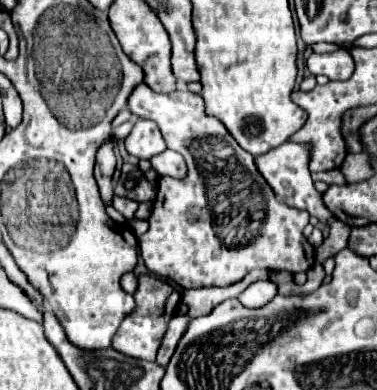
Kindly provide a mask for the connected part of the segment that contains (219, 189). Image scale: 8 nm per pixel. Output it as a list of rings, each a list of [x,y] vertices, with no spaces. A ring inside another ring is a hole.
[[[140,83],[130,99],[128,99],[128,109],[136,117],[152,119],[158,123],[162,137],[166,141],[166,147],[172,151],[178,151],[188,165],[188,175],[184,179],[174,179],[164,176],[158,179],[157,195],[154,205],[152,205],[152,215],[150,215],[150,229],[140,237],[140,249],[142,249],[142,259],[146,267],[166,279],[176,281],[184,289],[192,287],[226,287],[230,283],[240,281],[248,271],[252,269],[268,269],[268,271],[290,271],[290,273],[302,273],[308,271],[314,263],[314,247],[308,243],[308,239],[302,235],[304,227],[308,225],[308,213],[284,205],[272,187],[266,183],[266,179],[260,175],[260,171],[254,165],[254,157],[240,149],[236,141],[230,137],[228,129],[216,121],[214,117],[208,117],[204,113],[204,101],[200,95],[186,91],[174,91],[174,93],[156,93],[148,89],[148,85]],[[208,205],[268,205],[260,235],[254,237],[246,247],[242,249],[228,249],[220,237],[214,231],[214,217],[210,213]]]

